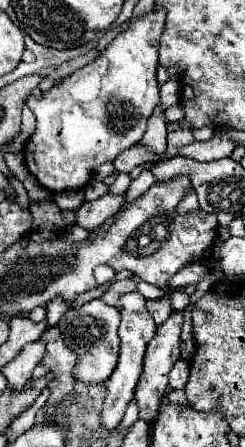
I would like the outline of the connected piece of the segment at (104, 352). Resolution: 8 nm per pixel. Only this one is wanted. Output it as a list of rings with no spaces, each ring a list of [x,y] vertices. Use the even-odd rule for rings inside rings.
[[[100,298],[90,300],[82,304],[80,308],[68,308],[66,314],[60,318],[58,328],[64,334],[64,338],[72,344],[70,348],[78,352],[78,366],[74,370],[74,376],[82,382],[104,382],[112,374],[112,370],[118,364],[118,324],[120,314],[116,306],[104,304]]]

